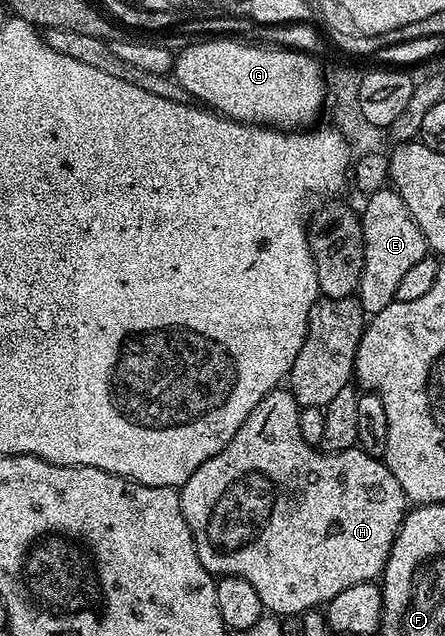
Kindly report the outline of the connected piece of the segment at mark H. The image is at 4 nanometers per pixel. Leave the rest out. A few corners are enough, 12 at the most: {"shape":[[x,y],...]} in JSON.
{"shape":[[271,389],[178,489],[281,618],[383,574],[410,508]]}

